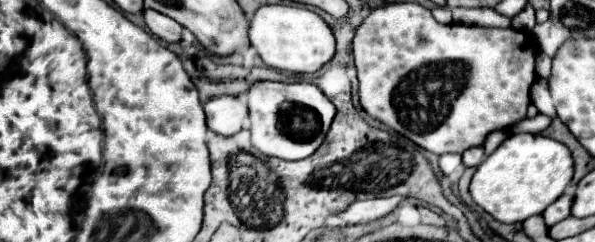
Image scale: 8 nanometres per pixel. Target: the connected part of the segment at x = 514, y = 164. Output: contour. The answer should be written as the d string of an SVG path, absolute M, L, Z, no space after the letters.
M514 133L476 169L470 193L474 201L500 223L522 223L532 215L540 215L554 199L558 199L572 179L570 149L544 135Z

